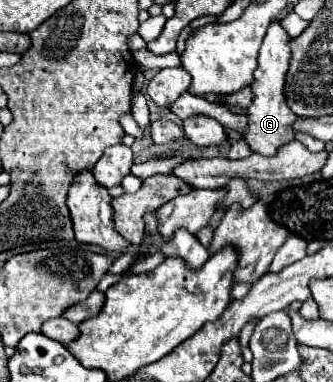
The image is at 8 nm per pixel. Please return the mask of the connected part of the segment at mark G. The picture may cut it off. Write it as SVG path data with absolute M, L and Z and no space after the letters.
M273 21L265 33L265 39L259 51L259 67L253 73L255 97L247 111L249 131L245 135L245 141L249 143L249 147L253 147L255 153L261 153L261 155L275 155L277 147L295 139L295 133L291 131L291 123L295 115L293 111L289 111L289 105L285 99L285 75L289 69L289 59L291 59L291 37L287 35L287 31L281 27L279 21Z

